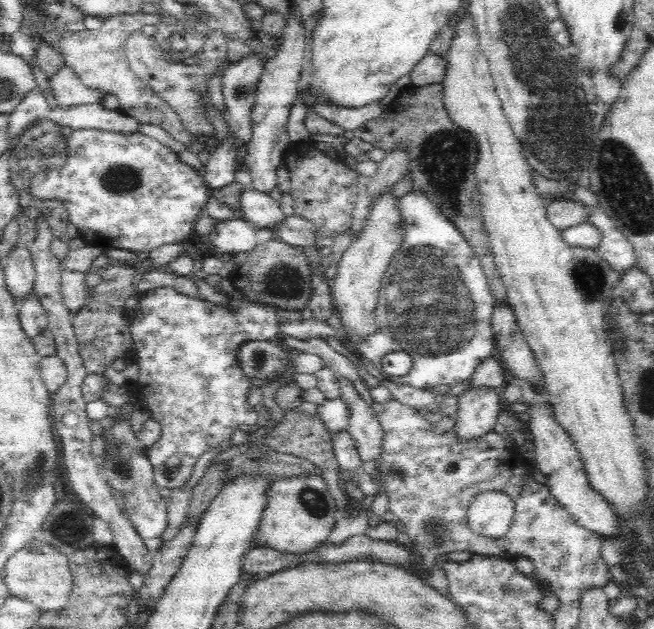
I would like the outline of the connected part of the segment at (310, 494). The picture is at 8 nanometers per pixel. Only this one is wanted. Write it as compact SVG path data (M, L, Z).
M322 474L278 476L266 485L266 504L255 534L260 547L306 552L327 542L338 516L334 497L327 491Z

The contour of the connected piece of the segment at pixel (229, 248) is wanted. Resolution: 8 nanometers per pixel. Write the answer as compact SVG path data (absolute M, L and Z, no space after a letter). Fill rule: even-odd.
M234 218L228 221L218 221L214 224L210 234L208 234L209 242L220 252L220 254L233 255L238 252L248 252L250 248L254 248L256 242L256 232L262 228L257 228L254 224L247 222L244 218Z

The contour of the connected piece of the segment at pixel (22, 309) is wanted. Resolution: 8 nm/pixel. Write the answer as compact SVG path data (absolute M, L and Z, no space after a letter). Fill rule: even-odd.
M33 288L28 290L28 294L17 299L17 309L22 329L30 339L40 335L48 325L47 310L42 306Z

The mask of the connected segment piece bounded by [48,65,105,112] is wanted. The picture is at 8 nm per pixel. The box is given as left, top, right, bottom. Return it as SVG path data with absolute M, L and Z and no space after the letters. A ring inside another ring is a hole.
M66 65L53 79L48 80L48 84L57 98L61 111L64 112L73 106L100 103L105 96L102 91L84 85L76 73Z

